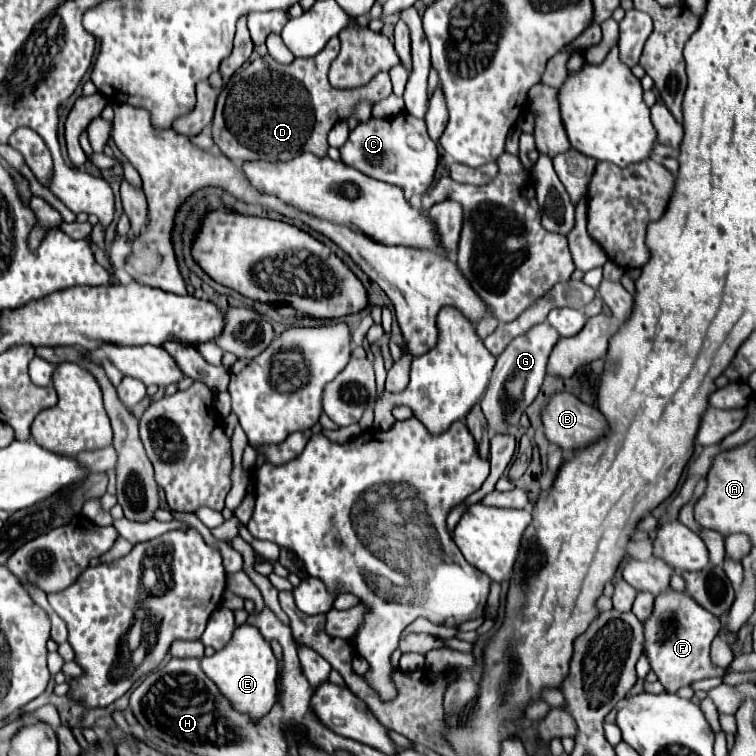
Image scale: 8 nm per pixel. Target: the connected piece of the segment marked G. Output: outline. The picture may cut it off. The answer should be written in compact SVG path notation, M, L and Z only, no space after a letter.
M538 324L530 328L530 332L526 332L524 336L512 340L512 344L508 344L508 348L498 356L490 386L480 402L492 434L514 434L526 406L530 406L540 392L542 380L546 376L548 356L558 338L560 336L556 336L556 330L550 324Z

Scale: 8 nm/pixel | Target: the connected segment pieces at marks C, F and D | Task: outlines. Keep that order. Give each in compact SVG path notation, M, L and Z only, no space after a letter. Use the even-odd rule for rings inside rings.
M406 112L390 120L370 118L368 122L358 124L350 132L346 144L340 148L340 154L344 154L344 164L368 174L370 178L402 188L406 200L410 200L416 194L422 196L432 186L438 164L438 148L426 132L426 122L416 120Z
M666 590L654 600L652 614L644 620L644 654L666 692L676 692L694 680L722 676L724 672L710 662L710 644L720 632L720 620L700 608L688 592ZM668 626L668 628L666 628Z
M330 38L326 44L326 50L318 54L312 60L294 60L290 64L276 62L270 54L266 54L260 60L248 62L242 66L222 88L216 104L216 116L212 124L212 138L214 144L230 158L240 162L254 162L254 160L266 160L266 162L278 162L278 160L292 160L298 154L312 152L314 156L324 158L328 152L328 132L330 128L348 118L348 112L352 112L352 104L360 100L360 96L372 96L374 102L386 98L392 94L392 84L388 72L378 72L366 86L358 86L352 90L336 90L328 82L328 70L334 58L338 56L340 40Z

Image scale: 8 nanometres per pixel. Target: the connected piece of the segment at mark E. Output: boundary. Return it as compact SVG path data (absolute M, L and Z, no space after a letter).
M238 626L228 646L218 650L210 658L202 658L202 670L206 676L216 682L220 692L228 696L242 712L248 712L252 718L260 718L270 712L276 702L276 678L278 678L278 660L264 636L254 626Z

